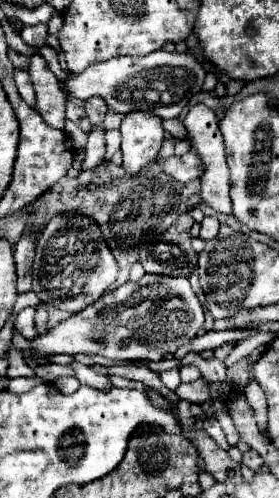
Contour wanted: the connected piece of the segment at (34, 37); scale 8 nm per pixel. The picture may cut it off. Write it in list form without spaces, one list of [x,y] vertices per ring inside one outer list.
[[[44,23],[34,25],[34,27],[28,27],[28,25],[26,25],[26,27],[22,29],[22,39],[24,39],[26,43],[30,43],[30,45],[44,45],[46,35],[48,35],[48,29],[46,29]]]

